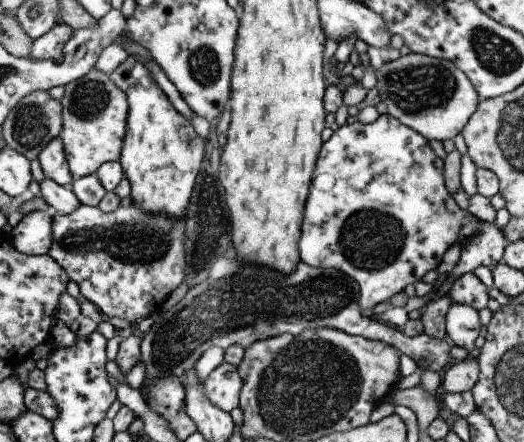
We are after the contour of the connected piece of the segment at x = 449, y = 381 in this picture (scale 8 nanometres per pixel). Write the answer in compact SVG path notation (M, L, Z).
M470 356L463 361L448 365L441 374L443 389L447 393L472 391L478 381L479 373L479 362Z

